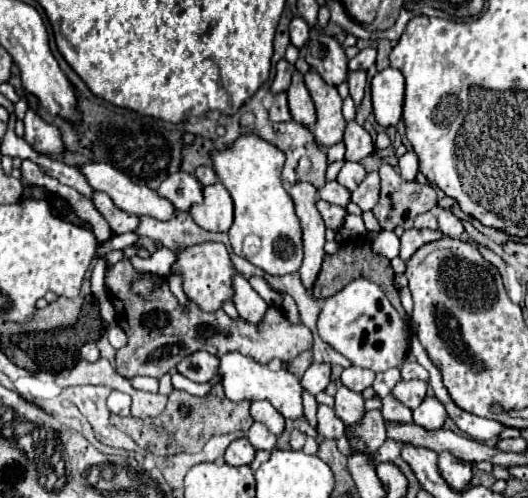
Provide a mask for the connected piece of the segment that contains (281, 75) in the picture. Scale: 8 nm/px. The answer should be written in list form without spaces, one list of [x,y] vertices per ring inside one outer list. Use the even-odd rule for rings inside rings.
[[[281,58],[275,68],[277,68],[277,72],[275,72],[275,80],[273,80],[273,84],[271,84],[271,90],[277,94],[277,92],[285,92],[285,90],[289,88],[291,76],[293,76],[293,72],[295,72],[295,66],[289,64],[285,58]]]

